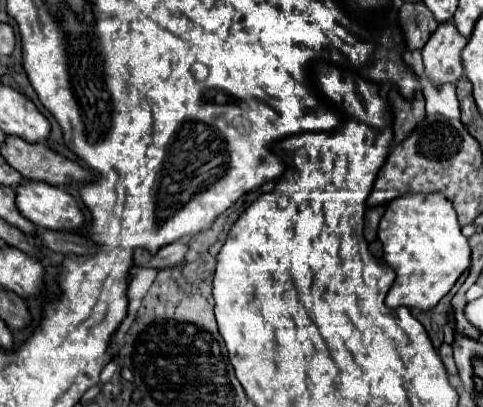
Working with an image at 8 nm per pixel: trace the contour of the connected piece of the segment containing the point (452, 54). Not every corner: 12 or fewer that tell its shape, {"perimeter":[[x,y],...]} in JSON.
{"perimeter":[[440,23],[422,49],[434,87],[458,83],[466,37]]}

